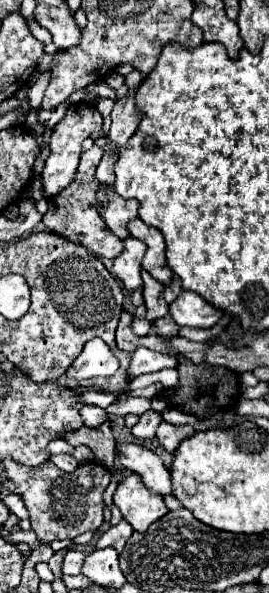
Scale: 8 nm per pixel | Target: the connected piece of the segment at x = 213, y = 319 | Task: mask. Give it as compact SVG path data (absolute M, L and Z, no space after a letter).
M181 292L175 302L169 304L169 314L179 326L191 326L191 328L213 328L223 312L205 302L195 292Z

